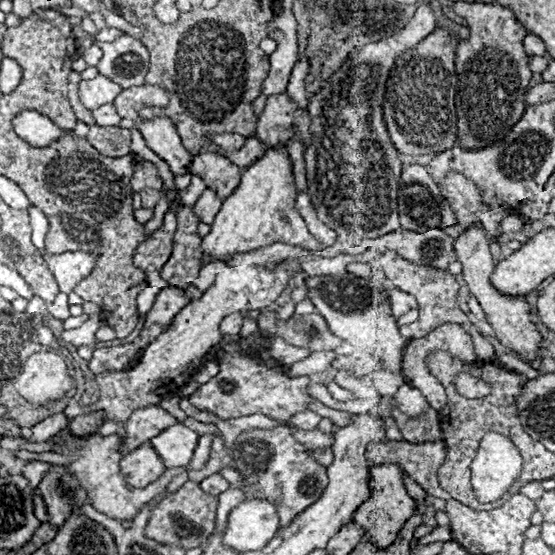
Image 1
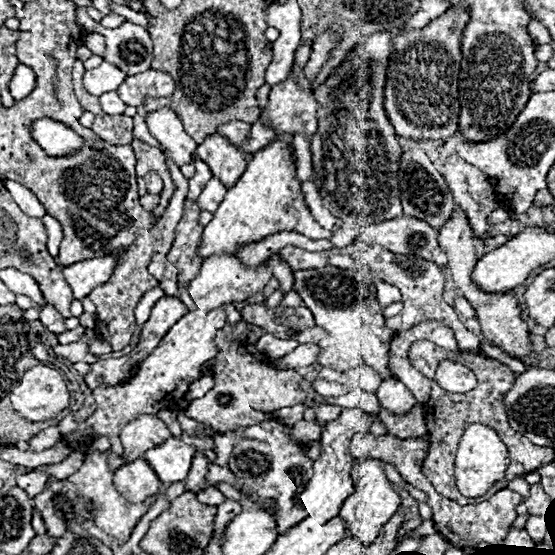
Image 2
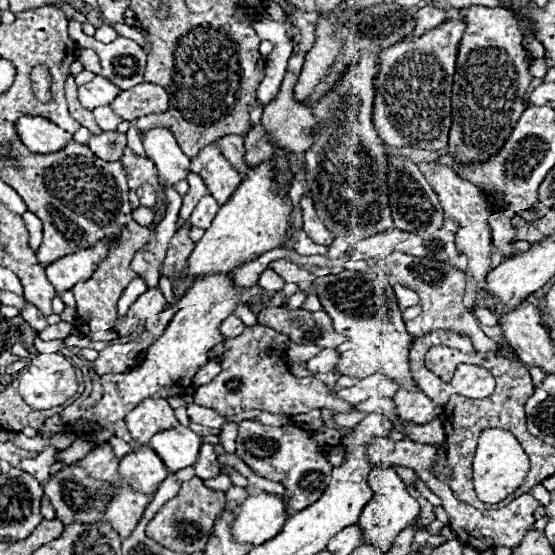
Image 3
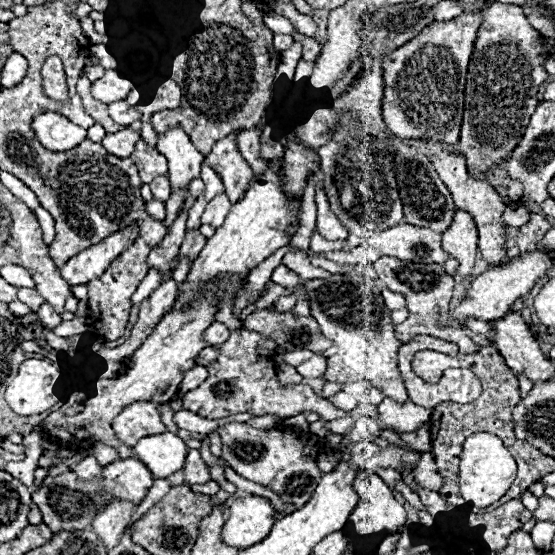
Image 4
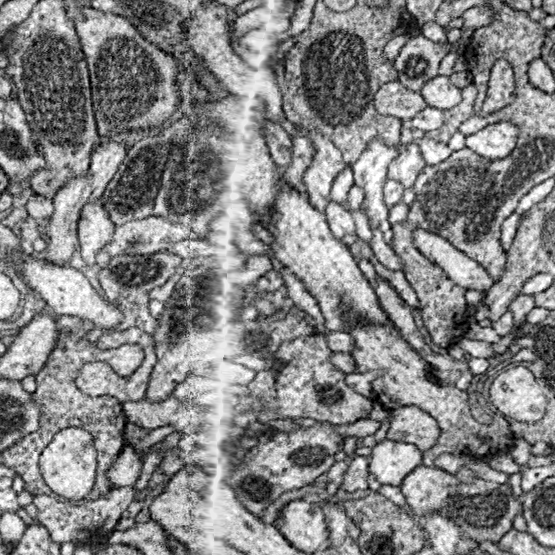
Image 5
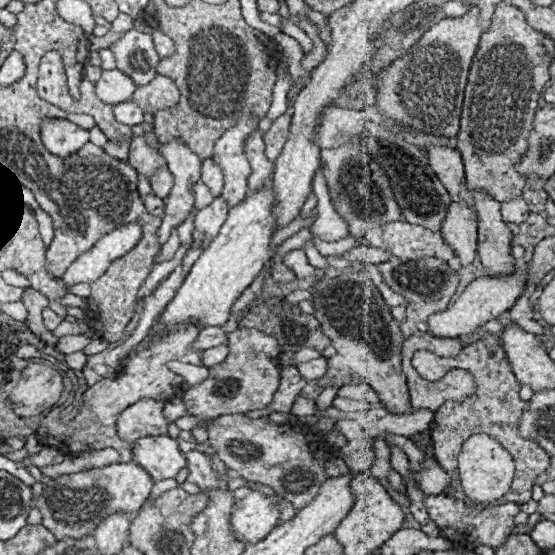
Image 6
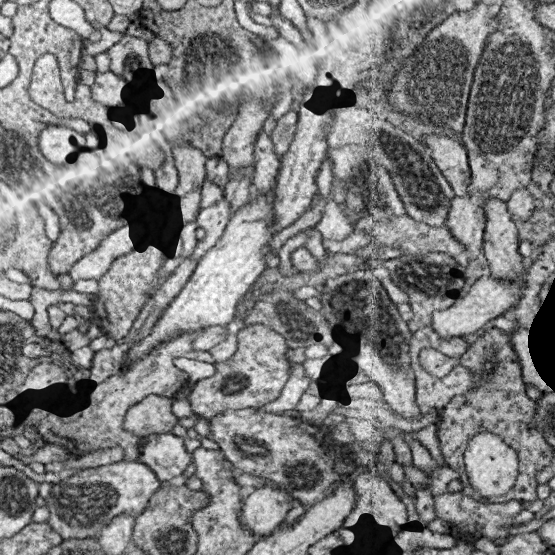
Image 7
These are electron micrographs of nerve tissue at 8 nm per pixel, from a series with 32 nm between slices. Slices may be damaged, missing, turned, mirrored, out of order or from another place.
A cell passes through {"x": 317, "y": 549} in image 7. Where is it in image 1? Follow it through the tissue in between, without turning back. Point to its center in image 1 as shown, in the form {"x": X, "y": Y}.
{"x": 348, "y": 537}

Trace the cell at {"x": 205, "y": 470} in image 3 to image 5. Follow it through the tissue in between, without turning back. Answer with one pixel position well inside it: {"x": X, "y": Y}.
{"x": 354, "y": 478}

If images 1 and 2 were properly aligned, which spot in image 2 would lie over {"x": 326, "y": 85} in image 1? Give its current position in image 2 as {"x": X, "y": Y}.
{"x": 329, "y": 72}

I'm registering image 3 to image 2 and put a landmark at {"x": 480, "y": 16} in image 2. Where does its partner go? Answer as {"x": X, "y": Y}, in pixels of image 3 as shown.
{"x": 473, "y": 31}

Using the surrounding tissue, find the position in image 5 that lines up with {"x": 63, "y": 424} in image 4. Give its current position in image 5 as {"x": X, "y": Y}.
{"x": 490, "y": 430}

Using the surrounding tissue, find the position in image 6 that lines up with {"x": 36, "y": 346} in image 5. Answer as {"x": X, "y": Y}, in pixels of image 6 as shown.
{"x": 519, "y": 352}

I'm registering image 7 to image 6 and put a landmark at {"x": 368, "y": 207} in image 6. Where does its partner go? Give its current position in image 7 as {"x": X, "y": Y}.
{"x": 374, "y": 204}

